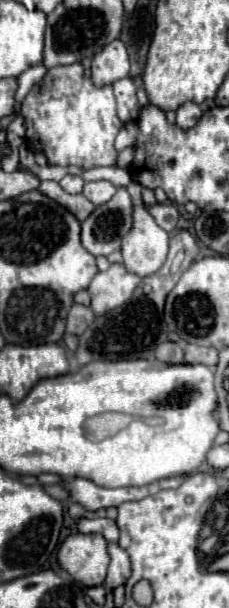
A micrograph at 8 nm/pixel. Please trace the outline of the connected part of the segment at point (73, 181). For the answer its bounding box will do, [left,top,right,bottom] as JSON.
[60,176,84,194]

